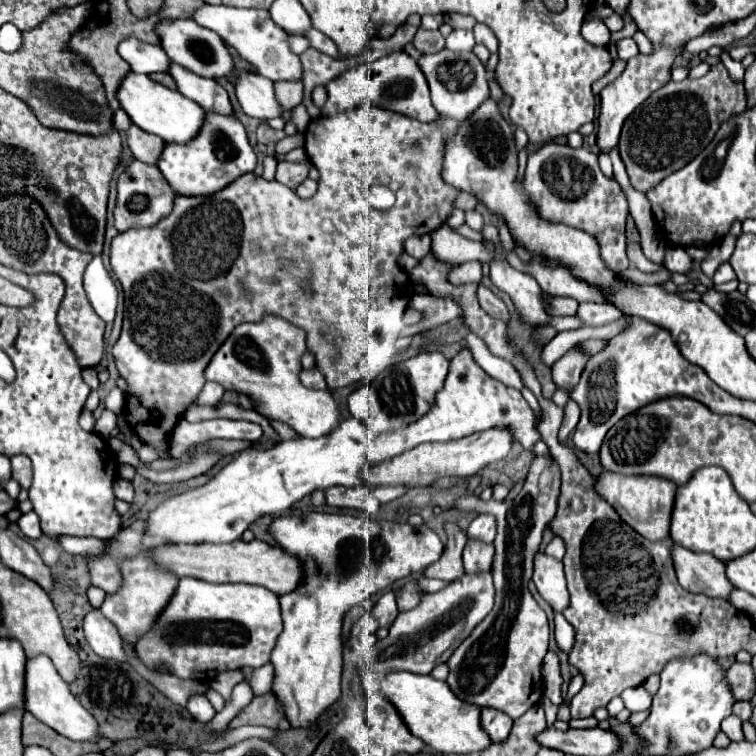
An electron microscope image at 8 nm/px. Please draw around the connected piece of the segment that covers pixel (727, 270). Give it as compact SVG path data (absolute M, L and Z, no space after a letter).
M722 262L722 264L718 266L718 270L716 270L716 274L714 274L712 280L714 280L714 284L722 284L722 282L728 282L728 280L732 280L732 278L736 278L732 266L730 266L728 262Z

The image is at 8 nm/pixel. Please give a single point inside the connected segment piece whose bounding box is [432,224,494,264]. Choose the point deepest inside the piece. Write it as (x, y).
(448, 245)

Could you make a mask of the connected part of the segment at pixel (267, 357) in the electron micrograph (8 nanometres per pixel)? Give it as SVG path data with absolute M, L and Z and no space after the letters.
M264 316L262 322L252 324L240 324L234 328L234 332L226 338L226 342L218 348L218 352L212 356L210 364L204 370L204 378L208 380L240 380L240 392L246 396L252 396L252 400L258 402L258 412L266 418L276 418L286 422L296 434L308 436L308 438L320 438L330 434L340 424L340 404L332 390L310 390L300 384L298 374L302 370L302 354L306 352L306 338L304 332L292 324L288 324L282 318L276 316Z

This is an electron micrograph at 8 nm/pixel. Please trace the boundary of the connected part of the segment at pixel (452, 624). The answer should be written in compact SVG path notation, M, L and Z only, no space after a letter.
M464 574L456 582L448 584L444 590L436 594L426 594L424 604L416 606L410 612L400 612L394 620L394 628L390 626L390 634L384 640L378 640L374 650L370 652L364 664L372 664L376 672L418 672L430 674L434 666L446 662L456 646L474 630L474 626L484 620L484 616L494 606L494 584L492 574L478 574L476 578L468 578Z

